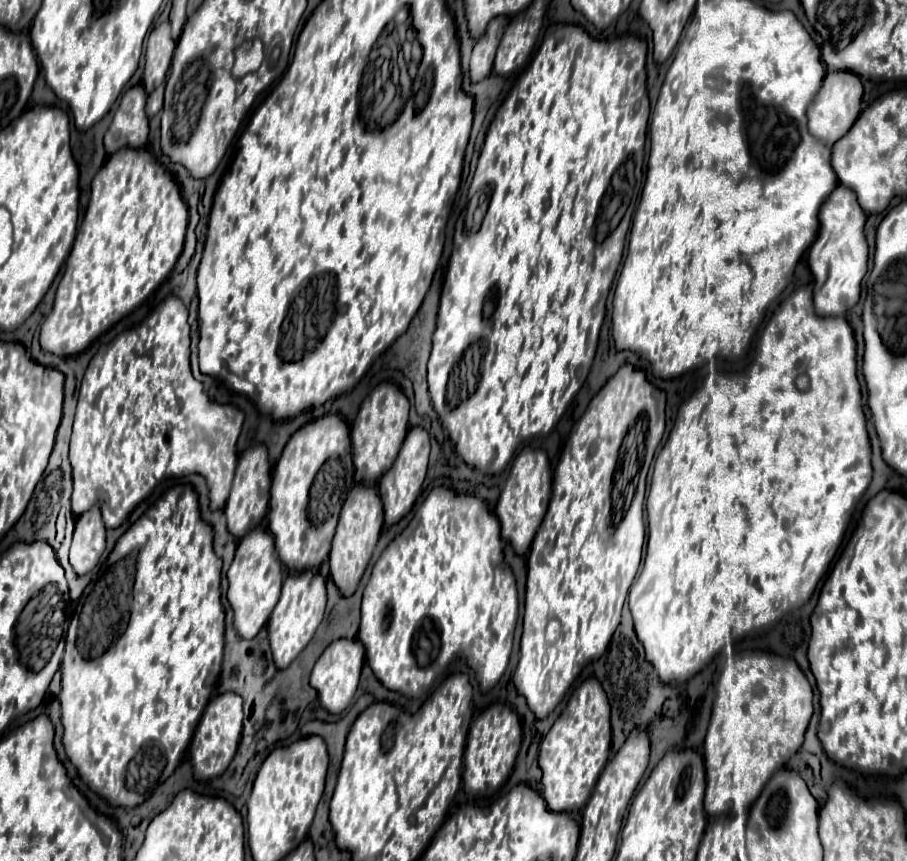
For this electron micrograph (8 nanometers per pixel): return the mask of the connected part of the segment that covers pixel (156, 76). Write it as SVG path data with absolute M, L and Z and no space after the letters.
M158 23L146 43L146 65L144 65L144 87L146 93L150 93L156 85L164 85L166 71L170 67L172 51L174 51L174 39L170 37L170 23Z

